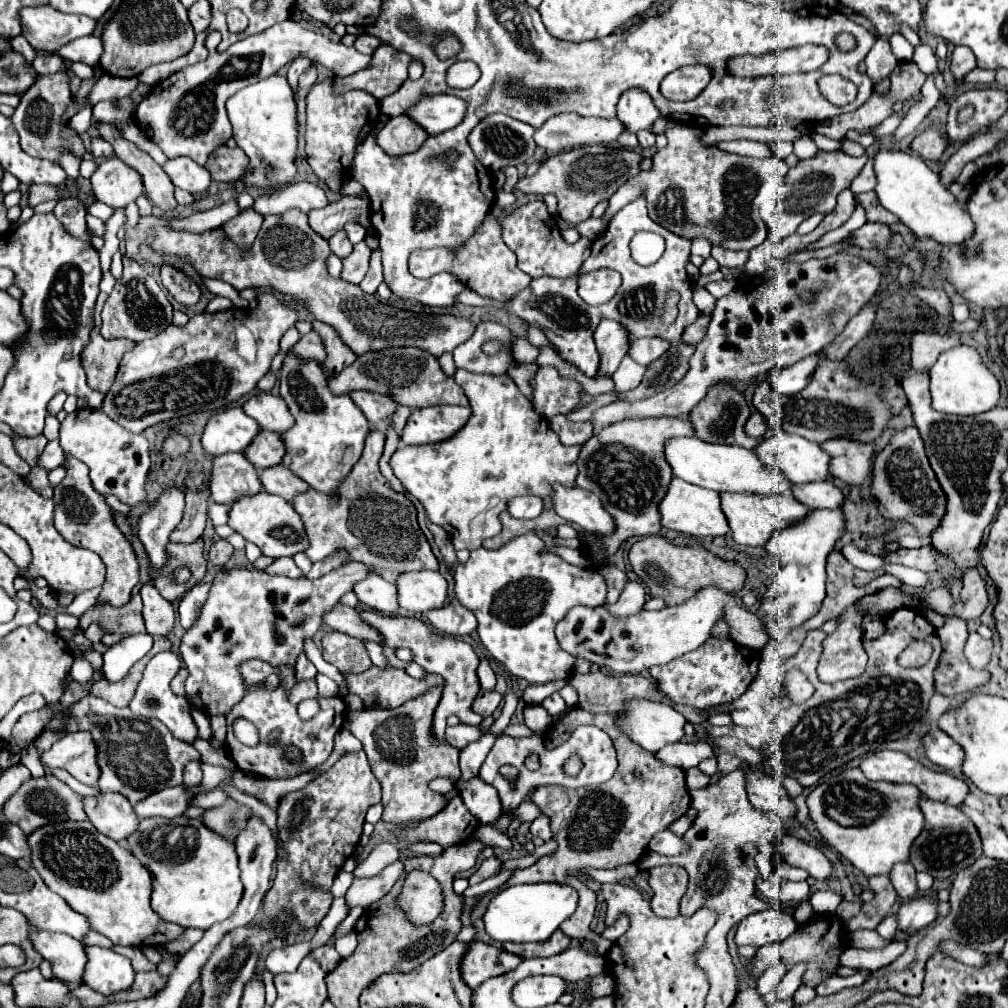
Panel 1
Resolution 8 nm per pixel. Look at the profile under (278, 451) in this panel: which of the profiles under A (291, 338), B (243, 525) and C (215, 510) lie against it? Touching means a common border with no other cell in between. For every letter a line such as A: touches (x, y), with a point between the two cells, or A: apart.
A: apart
B: apart
C: apart

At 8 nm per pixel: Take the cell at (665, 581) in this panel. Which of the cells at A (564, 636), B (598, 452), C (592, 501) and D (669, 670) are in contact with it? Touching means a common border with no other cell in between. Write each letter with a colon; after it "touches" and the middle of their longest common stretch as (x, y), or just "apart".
A: touches (699, 590)
B: touches (649, 536)
C: apart
D: apart

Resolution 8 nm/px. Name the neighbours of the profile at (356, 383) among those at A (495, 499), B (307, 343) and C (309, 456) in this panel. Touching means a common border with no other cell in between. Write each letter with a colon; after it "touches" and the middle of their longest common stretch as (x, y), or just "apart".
A: touches (461, 389)
B: apart
C: touches (332, 392)

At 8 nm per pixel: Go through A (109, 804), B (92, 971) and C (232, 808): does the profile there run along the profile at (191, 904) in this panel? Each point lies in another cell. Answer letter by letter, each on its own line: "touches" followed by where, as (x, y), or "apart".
A: touches (134, 833)
B: apart
C: touches (216, 831)

